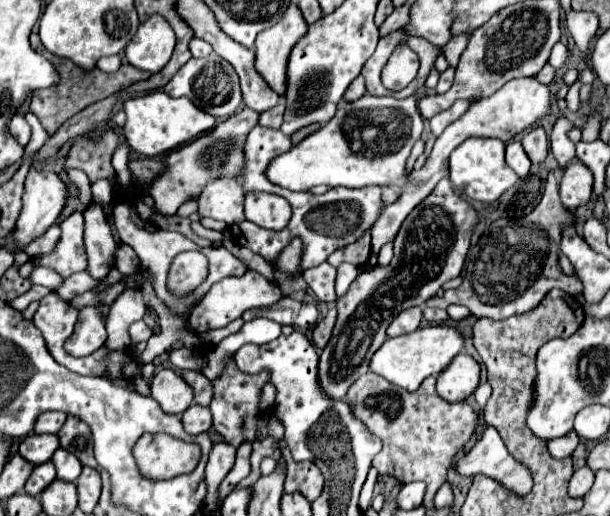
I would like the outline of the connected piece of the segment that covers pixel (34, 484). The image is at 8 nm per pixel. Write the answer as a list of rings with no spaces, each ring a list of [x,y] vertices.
[[[49,461],[49,463],[41,463],[41,465],[35,465],[33,473],[31,473],[31,479],[27,481],[25,485],[25,493],[29,495],[39,495],[49,483],[53,483],[57,477],[57,471],[55,471],[55,465]]]

